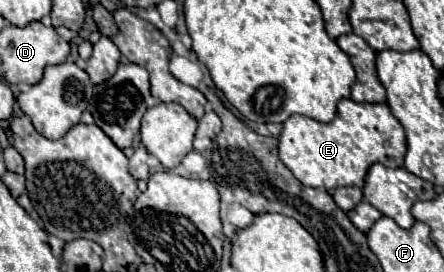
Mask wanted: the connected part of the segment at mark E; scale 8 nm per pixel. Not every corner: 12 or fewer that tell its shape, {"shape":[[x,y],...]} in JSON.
{"shape":[[342,98],[330,122],[282,124],[278,156],[312,188],[404,166],[388,104]]}

